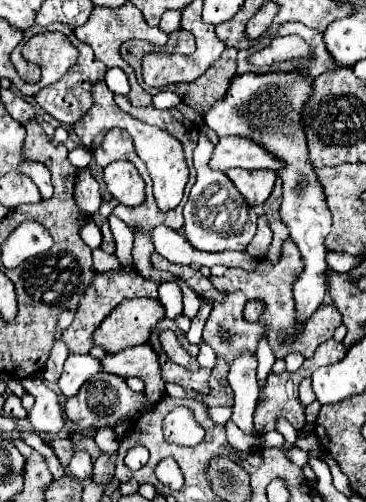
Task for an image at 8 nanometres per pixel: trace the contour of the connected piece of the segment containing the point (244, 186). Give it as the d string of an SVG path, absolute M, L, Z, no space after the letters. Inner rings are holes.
M227 169L225 175L231 179L231 183L239 189L239 193L245 197L245 201L255 207L261 205L273 191L275 173L269 169L261 171L247 171L247 169Z

